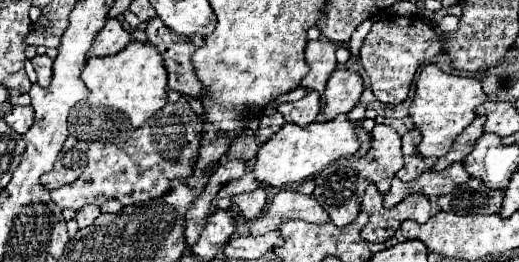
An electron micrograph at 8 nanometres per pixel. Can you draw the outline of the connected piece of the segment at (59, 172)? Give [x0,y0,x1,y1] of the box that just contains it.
[40,137,88,191]

